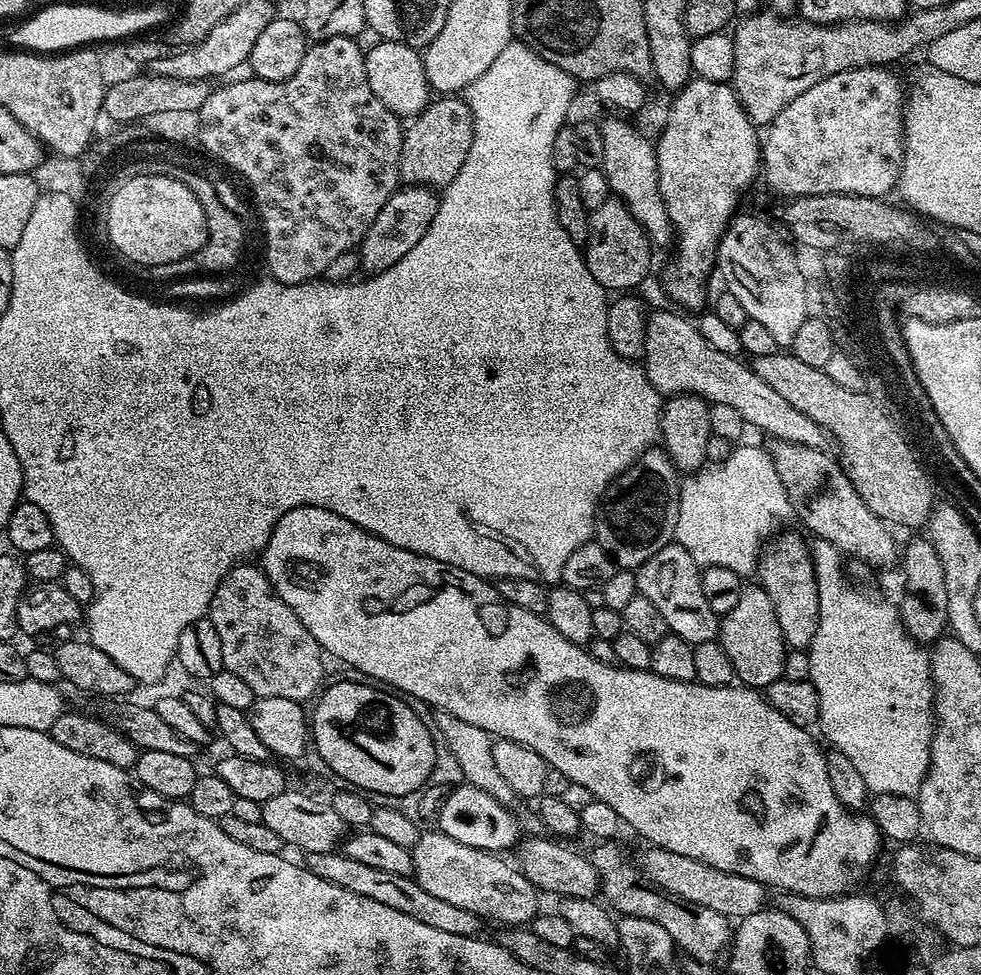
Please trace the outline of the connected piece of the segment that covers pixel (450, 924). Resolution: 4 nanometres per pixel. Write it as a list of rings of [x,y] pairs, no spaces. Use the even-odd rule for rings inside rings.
[[[309,852],[303,857],[302,863],[318,878],[326,878],[326,882],[334,882],[334,886],[342,886],[354,894],[362,894],[362,898],[374,898],[374,902],[382,902],[382,906],[391,906],[394,910],[402,910],[402,914],[410,914],[410,918],[418,918],[418,922],[426,926],[434,926],[434,930],[446,930],[446,934],[479,937],[482,917],[470,914],[470,910],[462,910],[453,906],[435,894],[430,894],[418,886],[412,876],[390,874],[387,870],[378,870],[374,866],[365,866],[343,852]]]

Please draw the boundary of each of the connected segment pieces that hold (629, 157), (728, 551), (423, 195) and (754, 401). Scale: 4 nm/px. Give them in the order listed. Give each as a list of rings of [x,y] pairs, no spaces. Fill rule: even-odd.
[[[610,118],[600,124],[603,162],[601,171],[607,178],[609,191],[624,201],[632,217],[644,228],[648,239],[660,248],[673,241],[674,233],[659,194],[656,148],[653,141],[640,134],[630,123],[620,118]]]
[[[747,444],[733,447],[730,458],[726,458],[724,464],[705,466],[699,472],[691,473],[685,479],[688,481],[683,481],[680,490],[680,517],[676,523],[674,537],[675,543],[682,545],[696,564],[704,568],[726,566],[726,570],[734,570],[742,578],[748,578],[751,572],[753,575],[757,571],[766,541],[781,527],[780,520],[793,515],[792,503],[788,501],[782,478],[778,478],[771,451],[764,449],[763,452],[762,449]]]
[[[404,186],[397,190],[386,206],[378,210],[378,218],[374,218],[370,230],[366,230],[364,239],[358,245],[360,268],[365,273],[375,274],[394,266],[398,258],[410,254],[410,250],[418,246],[422,234],[426,234],[430,222],[434,222],[439,205],[437,193],[427,186]]]
[[[653,311],[648,317],[646,326],[646,346],[642,367],[650,378],[654,390],[658,390],[661,397],[702,396],[709,405],[734,406],[734,410],[738,410],[742,414],[745,425],[752,427],[753,424],[754,427],[761,428],[775,441],[784,440],[787,444],[801,444],[807,448],[823,449],[825,447],[826,433],[818,422],[814,422],[814,418],[806,418],[806,414],[802,414],[802,410],[794,410],[794,406],[790,406],[790,402],[786,402],[786,398],[782,398],[782,394],[778,394],[778,390],[766,386],[766,382],[762,382],[762,378],[758,378],[758,374],[754,374],[751,366],[745,361],[743,364],[743,359],[730,354],[722,354],[722,350],[714,350],[714,346],[710,346],[710,342],[706,342],[706,338],[702,338],[695,323],[691,319],[688,321],[686,317],[679,316],[679,314],[684,315],[679,311],[676,312],[655,313]]]

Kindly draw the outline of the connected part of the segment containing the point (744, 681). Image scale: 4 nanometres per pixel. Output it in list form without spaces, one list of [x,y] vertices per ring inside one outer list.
[[[745,587],[742,598],[738,598],[737,604],[734,605],[734,610],[720,617],[718,639],[722,650],[726,650],[736,671],[736,680],[741,685],[767,690],[770,682],[783,677],[786,645],[782,630],[778,626],[778,614],[774,614],[774,602],[770,602],[770,594],[766,594],[764,588]]]

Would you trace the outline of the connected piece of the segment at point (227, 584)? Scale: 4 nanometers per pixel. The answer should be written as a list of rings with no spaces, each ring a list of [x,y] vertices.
[[[241,562],[230,569],[222,582],[218,582],[218,590],[214,590],[206,619],[214,626],[214,630],[218,630],[225,669],[238,674],[238,678],[242,678],[242,682],[246,682],[246,686],[250,686],[250,690],[254,690],[257,697],[290,698],[308,702],[308,699],[311,701],[321,691],[325,683],[325,653],[314,634],[310,634],[310,630],[306,630],[306,626],[298,622],[298,614],[294,614],[294,610],[290,610],[290,606],[286,606],[286,602],[282,602],[280,595],[272,589],[263,567],[256,565],[255,568],[252,562]]]

